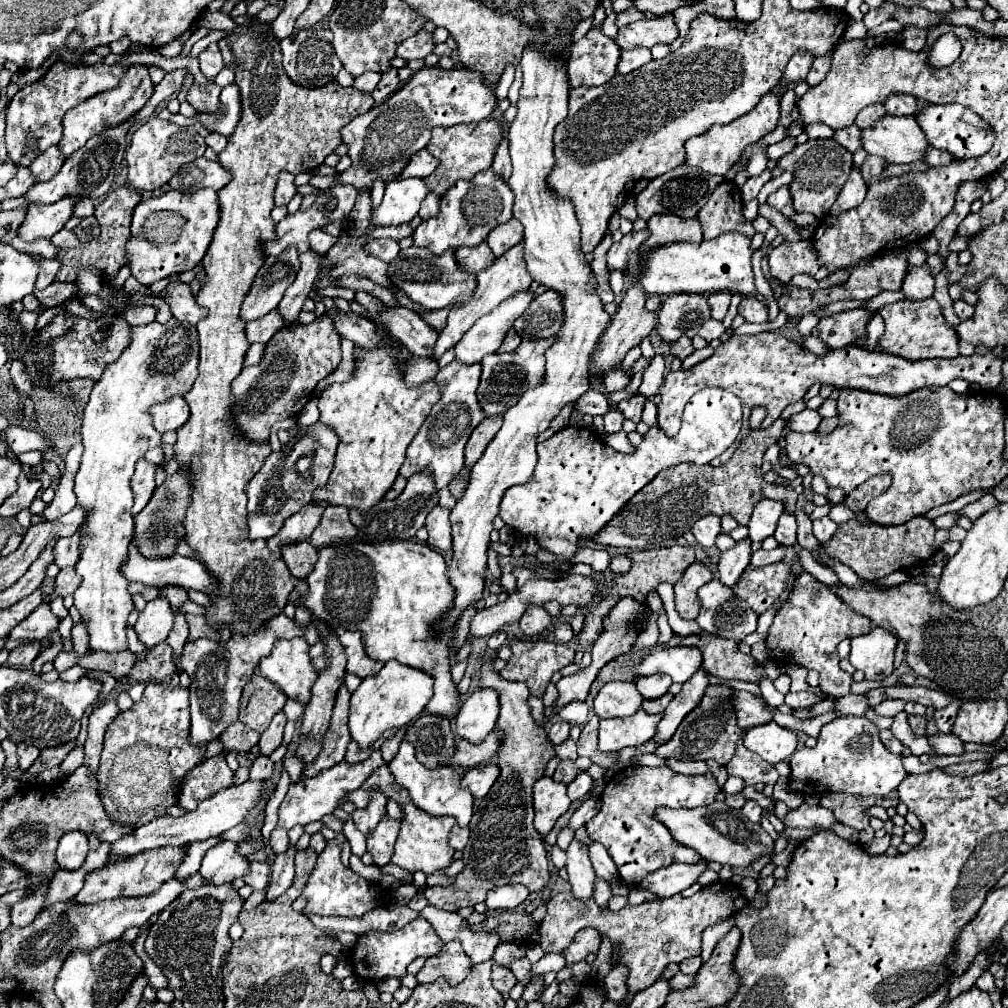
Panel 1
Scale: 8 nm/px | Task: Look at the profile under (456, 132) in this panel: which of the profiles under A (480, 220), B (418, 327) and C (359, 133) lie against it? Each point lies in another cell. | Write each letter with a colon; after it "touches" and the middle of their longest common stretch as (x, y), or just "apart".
A: touches (465, 179)
B: apart
C: touches (454, 124)

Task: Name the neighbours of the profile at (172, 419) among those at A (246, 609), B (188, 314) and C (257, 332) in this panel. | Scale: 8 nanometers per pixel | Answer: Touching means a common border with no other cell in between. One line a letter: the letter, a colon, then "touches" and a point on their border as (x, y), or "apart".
A: touches (189, 413)
B: apart
C: apart

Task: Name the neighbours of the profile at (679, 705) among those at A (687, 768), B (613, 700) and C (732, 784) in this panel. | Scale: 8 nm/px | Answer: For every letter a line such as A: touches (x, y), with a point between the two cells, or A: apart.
A: apart
B: apart
C: apart

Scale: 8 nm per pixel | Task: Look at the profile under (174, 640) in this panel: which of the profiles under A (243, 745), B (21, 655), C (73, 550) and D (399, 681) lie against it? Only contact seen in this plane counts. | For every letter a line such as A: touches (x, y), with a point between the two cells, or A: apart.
A: apart
B: apart
C: apart
D: apart

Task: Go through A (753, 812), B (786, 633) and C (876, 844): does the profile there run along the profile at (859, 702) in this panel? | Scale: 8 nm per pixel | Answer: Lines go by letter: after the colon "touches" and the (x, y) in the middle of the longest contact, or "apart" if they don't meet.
A: apart
B: touches (844, 694)
C: apart

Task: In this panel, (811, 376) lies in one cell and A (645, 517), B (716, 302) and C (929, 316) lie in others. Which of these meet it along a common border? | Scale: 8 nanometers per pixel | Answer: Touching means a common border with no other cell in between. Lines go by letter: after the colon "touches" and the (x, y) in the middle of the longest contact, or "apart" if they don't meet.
A: touches (732, 454)
B: apart
C: touches (920, 359)

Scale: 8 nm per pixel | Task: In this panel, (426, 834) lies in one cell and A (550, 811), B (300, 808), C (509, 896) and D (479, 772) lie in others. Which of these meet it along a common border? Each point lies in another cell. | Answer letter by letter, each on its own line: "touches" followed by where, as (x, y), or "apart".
A: apart
B: touches (366, 781)
C: apart
D: apart

